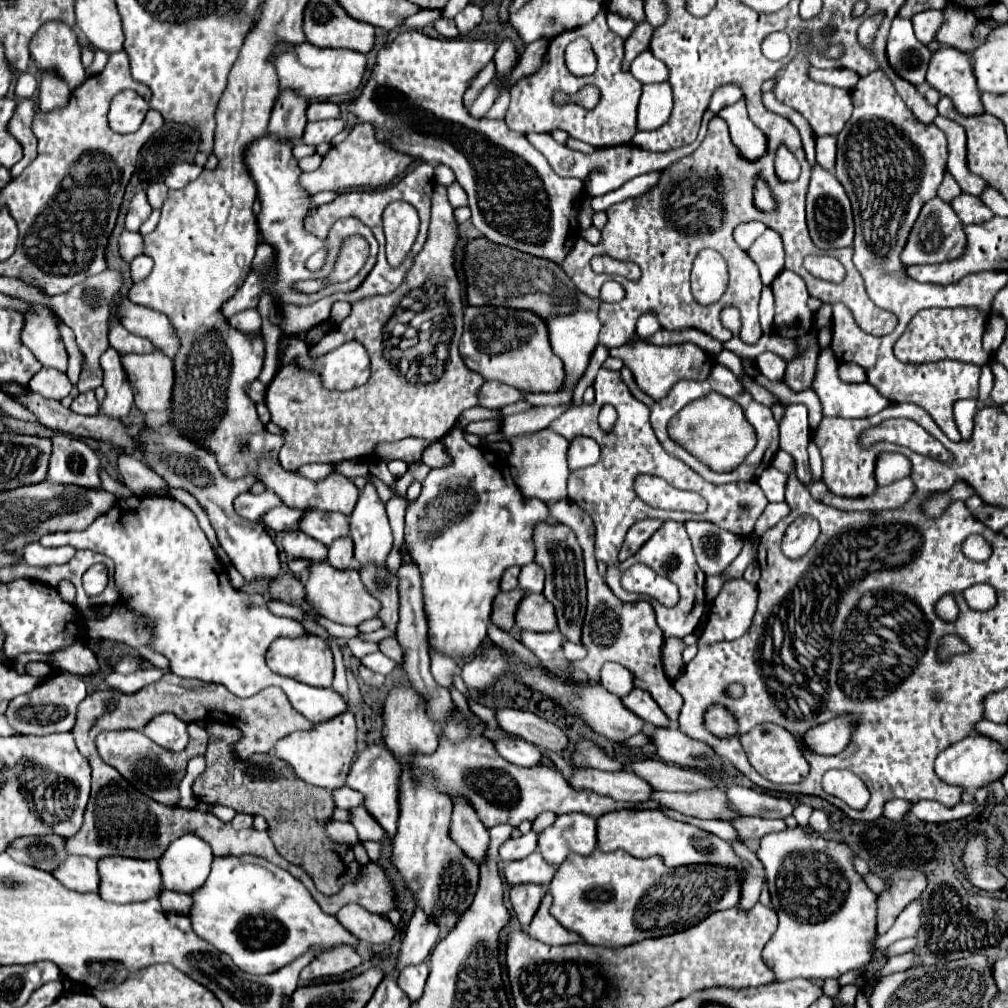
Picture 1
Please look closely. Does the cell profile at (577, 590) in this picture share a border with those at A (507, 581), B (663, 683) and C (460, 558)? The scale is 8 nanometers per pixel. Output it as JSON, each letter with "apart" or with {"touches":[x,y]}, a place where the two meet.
{"A":"apart","B":{"touches":[584,575]},"C":{"touches":[534,538]}}

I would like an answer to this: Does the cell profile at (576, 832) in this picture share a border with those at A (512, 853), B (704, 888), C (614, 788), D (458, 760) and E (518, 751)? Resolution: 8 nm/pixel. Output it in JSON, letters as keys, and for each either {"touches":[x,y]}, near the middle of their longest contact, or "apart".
{"A":{"touches":[536,841]},"B":{"touches":[578,853]},"C":"apart","D":{"touches":[578,813]},"E":"apart"}

